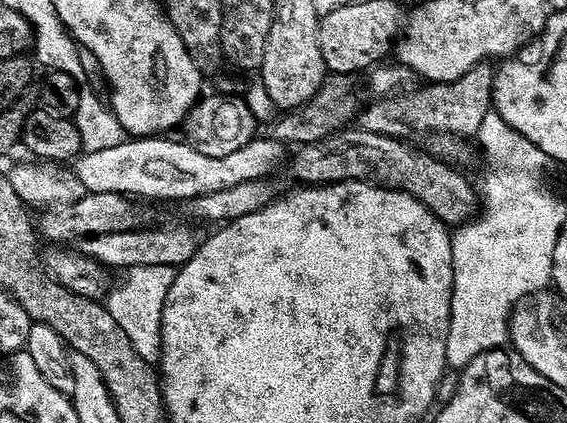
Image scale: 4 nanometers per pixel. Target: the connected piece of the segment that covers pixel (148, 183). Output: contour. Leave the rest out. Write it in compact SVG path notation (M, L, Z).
M125 137L120 143L105 149L85 151L76 156L71 170L77 180L84 185L88 193L119 193L130 197L142 195L145 199L194 199L207 193L219 193L219 189L231 189L231 185L243 185L243 181L263 179L271 175L277 166L282 166L287 155L286 144L272 137L254 137L243 145L243 149L235 149L235 153L227 153L227 157L207 157L199 153L190 143L173 137Z

